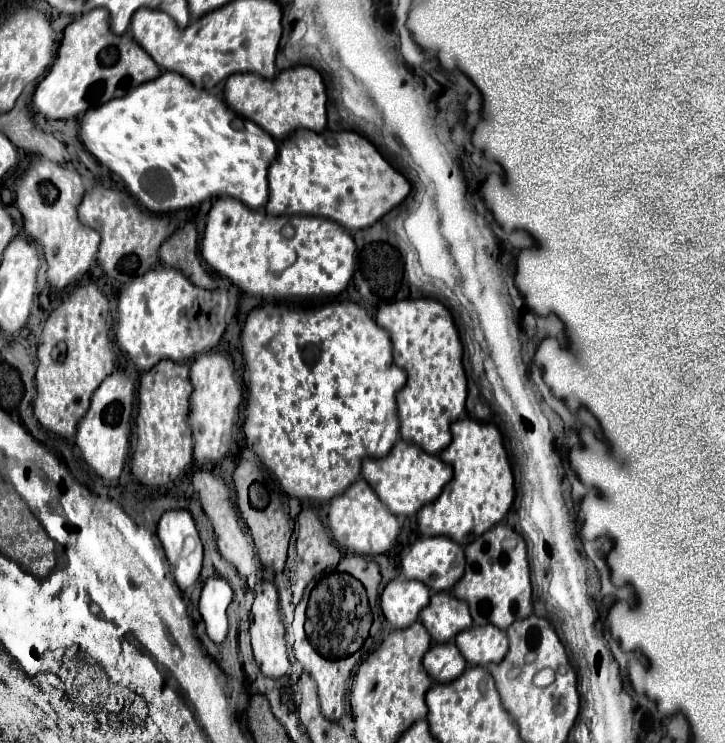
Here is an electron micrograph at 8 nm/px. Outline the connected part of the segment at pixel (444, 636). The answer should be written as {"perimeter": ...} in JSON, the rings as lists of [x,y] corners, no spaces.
{"perimeter":[[[448,591],[432,593],[430,605],[420,611],[420,621],[430,633],[432,643],[446,643],[472,625],[468,605]]]}

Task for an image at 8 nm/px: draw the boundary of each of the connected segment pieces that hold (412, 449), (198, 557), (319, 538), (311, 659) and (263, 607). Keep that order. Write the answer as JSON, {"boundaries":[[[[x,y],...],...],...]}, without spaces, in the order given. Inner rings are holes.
{"boundaries":[[[[400,439],[386,457],[364,459],[362,477],[394,515],[412,517],[420,511],[420,507],[432,503],[436,495],[440,495],[444,483],[452,479],[452,467],[444,463],[438,455],[428,455],[422,447],[416,447],[414,443],[406,443]]],[[[166,511],[158,523],[158,537],[176,585],[182,591],[196,585],[202,571],[204,549],[192,515],[188,511]]],[[[302,509],[298,515],[296,551],[296,583],[292,585],[292,595],[300,601],[306,585],[316,577],[334,571],[342,555],[312,509]]],[[[296,637],[292,639],[292,651],[294,651],[294,657],[298,663],[302,663],[304,671],[310,673],[310,677],[316,681],[318,685],[318,695],[320,695],[320,707],[322,707],[322,713],[326,715],[326,719],[332,719],[332,721],[338,721],[344,713],[344,697],[346,697],[346,683],[350,679],[350,671],[352,667],[344,669],[344,667],[336,667],[336,661],[338,659],[324,659],[318,651],[314,651],[314,647],[308,643],[308,639],[304,637]]],[[[262,581],[256,585],[256,599],[250,611],[250,635],[252,635],[252,649],[254,649],[254,661],[260,667],[260,671],[266,677],[278,679],[284,677],[288,673],[290,661],[288,661],[288,645],[286,645],[286,631],[284,631],[284,623],[282,623],[282,615],[280,615],[280,607],[278,607],[278,591],[274,587],[274,583]]]]}

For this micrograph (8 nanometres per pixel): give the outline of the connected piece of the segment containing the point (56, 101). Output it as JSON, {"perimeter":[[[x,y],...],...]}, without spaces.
{"perimeter":[[[90,11],[64,29],[62,45],[48,75],[38,83],[34,107],[46,119],[72,119],[108,99],[126,95],[132,87],[160,75],[156,61],[134,41],[130,33],[114,35],[108,27],[108,11]]]}

